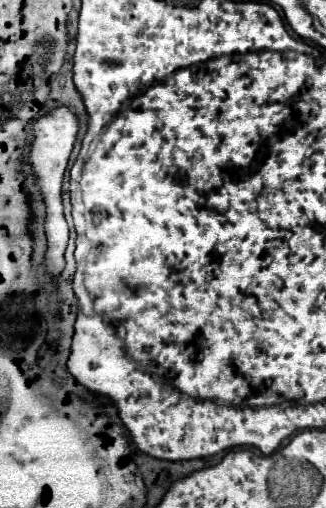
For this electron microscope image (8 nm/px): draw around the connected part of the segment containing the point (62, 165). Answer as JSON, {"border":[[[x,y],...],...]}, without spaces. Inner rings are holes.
{"border":[[[55,109],[49,115],[41,117],[35,123],[35,143],[31,147],[31,163],[37,175],[37,185],[41,187],[43,195],[45,195],[45,203],[47,203],[47,239],[49,239],[49,249],[47,249],[47,269],[51,275],[61,273],[61,269],[65,267],[65,259],[63,259],[63,251],[67,247],[67,239],[69,239],[69,229],[63,217],[63,205],[61,205],[61,181],[63,181],[63,173],[67,169],[67,161],[69,161],[69,153],[73,149],[75,143],[75,135],[77,135],[77,117],[73,115],[71,109]]]}

